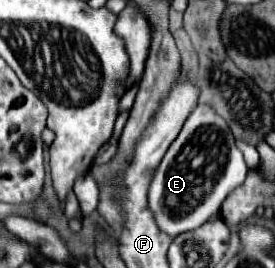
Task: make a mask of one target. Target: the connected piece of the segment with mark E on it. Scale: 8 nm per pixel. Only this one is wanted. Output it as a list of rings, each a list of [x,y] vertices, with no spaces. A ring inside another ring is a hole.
[[[198,105],[182,125],[178,139],[174,139],[170,151],[166,151],[150,181],[148,203],[150,211],[154,211],[154,221],[158,221],[158,227],[170,237],[198,229],[220,211],[226,195],[242,185],[246,173],[248,165],[236,147],[228,123],[208,105]]]

